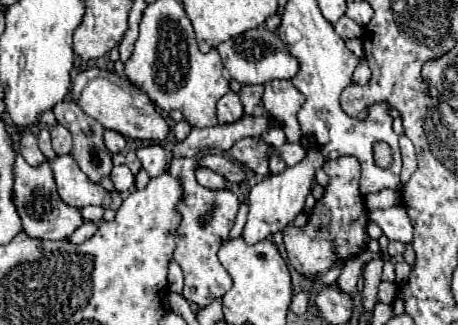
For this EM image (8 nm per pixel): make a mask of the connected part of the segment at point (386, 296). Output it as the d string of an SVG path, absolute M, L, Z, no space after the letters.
M381 282L381 284L379 284L379 302L383 302L383 304L393 304L395 294L397 294L395 282Z

